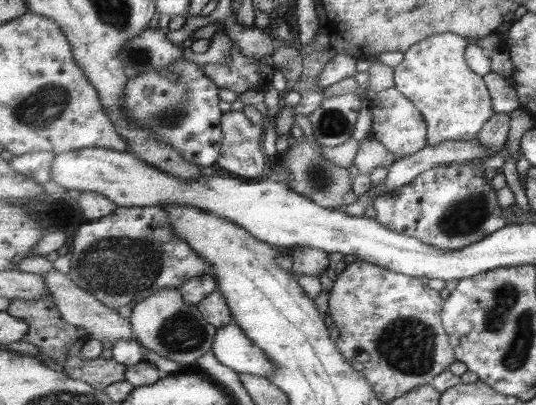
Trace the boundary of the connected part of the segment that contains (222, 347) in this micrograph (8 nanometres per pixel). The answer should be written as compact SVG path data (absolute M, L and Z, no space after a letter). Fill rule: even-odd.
M227 324L216 328L214 342L211 348L215 359L233 371L266 377L273 375L274 365L262 349L257 347L247 334L237 325Z

